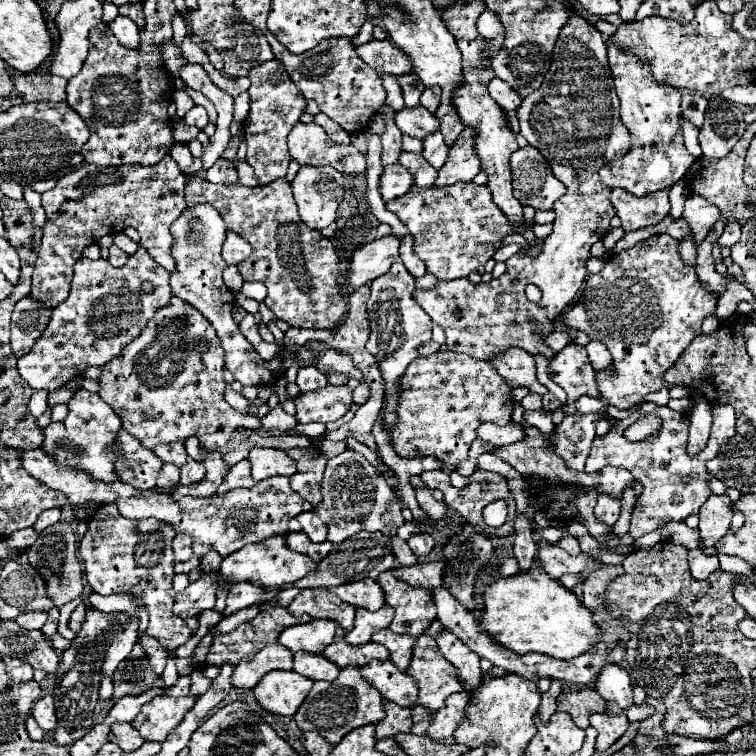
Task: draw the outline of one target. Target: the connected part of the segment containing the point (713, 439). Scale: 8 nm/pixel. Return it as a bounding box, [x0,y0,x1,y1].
[710,404,736,458]

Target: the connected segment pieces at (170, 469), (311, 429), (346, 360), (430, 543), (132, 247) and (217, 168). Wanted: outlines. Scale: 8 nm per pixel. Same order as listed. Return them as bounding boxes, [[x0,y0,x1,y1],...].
[[156,464,180,492],[270,422,327,438],[318,348,362,380],[408,534,434,558],[114,232,138,254],[206,158,238,184]]

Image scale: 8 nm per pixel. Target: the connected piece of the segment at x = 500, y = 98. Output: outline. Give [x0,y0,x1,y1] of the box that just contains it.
[488,78,522,112]

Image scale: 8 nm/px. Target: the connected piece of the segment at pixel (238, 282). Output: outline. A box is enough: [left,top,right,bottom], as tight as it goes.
[223,265,242,291]

